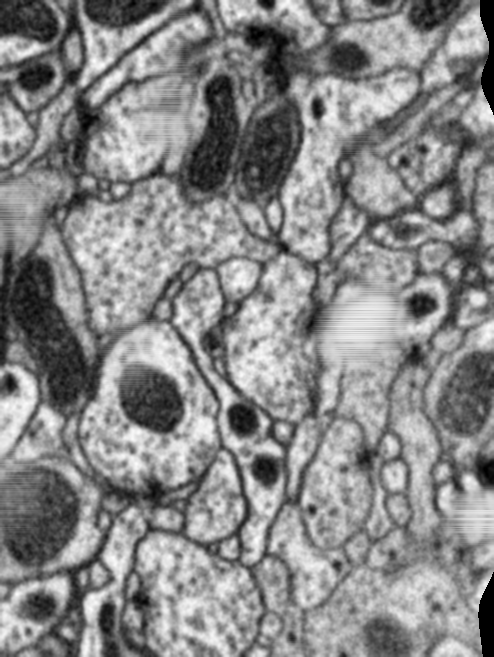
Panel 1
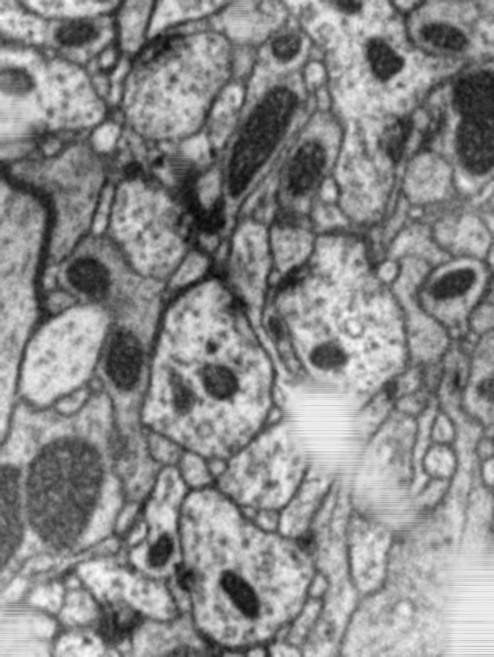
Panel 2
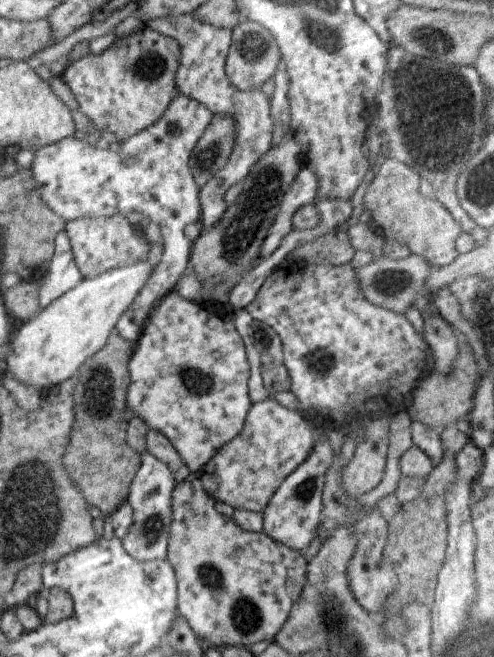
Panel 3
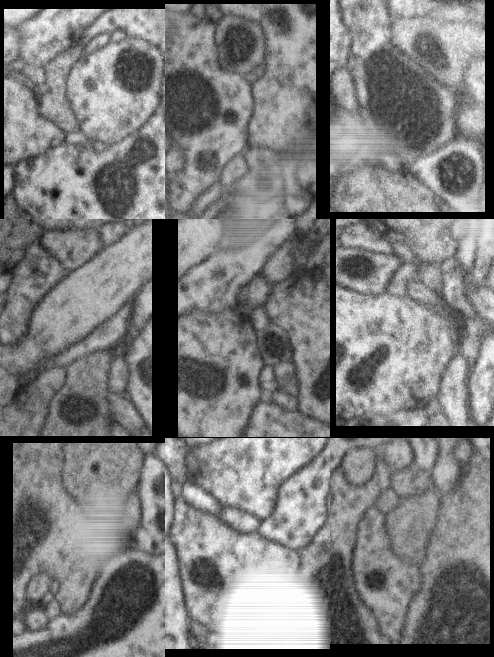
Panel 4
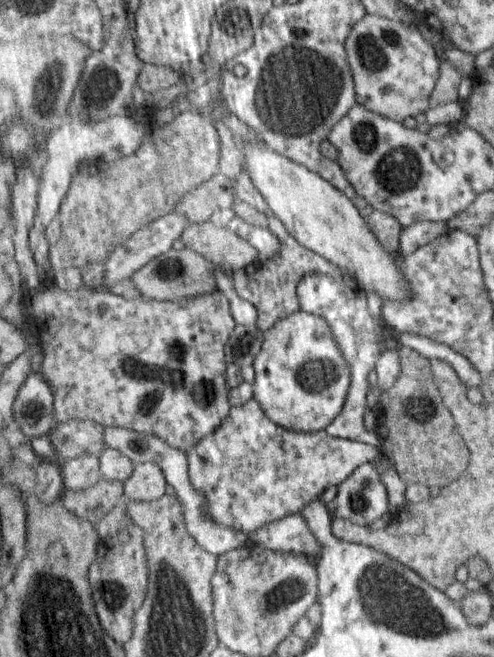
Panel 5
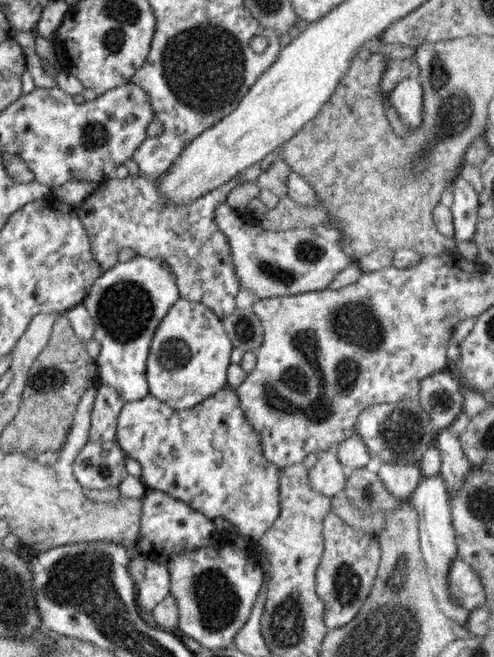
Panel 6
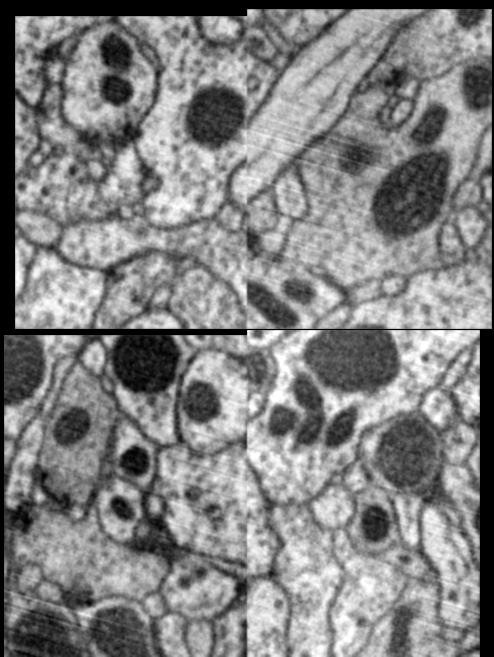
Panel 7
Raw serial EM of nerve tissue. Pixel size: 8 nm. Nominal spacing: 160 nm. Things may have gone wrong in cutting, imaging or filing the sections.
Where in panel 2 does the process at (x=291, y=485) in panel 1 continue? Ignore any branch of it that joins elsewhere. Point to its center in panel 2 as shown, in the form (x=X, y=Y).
(x=325, y=541)

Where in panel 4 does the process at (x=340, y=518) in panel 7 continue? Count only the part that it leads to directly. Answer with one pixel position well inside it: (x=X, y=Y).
(x=358, y=465)

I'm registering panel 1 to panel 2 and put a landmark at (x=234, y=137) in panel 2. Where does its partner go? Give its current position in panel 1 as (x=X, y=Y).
(x=175, y=171)

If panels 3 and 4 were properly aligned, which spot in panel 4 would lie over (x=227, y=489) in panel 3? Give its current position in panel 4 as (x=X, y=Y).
(x=227, y=480)

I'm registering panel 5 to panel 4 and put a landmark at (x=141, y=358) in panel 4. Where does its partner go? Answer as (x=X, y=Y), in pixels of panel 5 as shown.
(x=345, y=350)

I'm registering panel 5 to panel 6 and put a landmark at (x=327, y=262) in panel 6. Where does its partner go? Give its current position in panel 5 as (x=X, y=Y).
(x=162, y=279)

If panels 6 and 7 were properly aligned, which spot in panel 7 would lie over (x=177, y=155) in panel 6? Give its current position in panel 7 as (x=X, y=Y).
(x=193, y=205)

